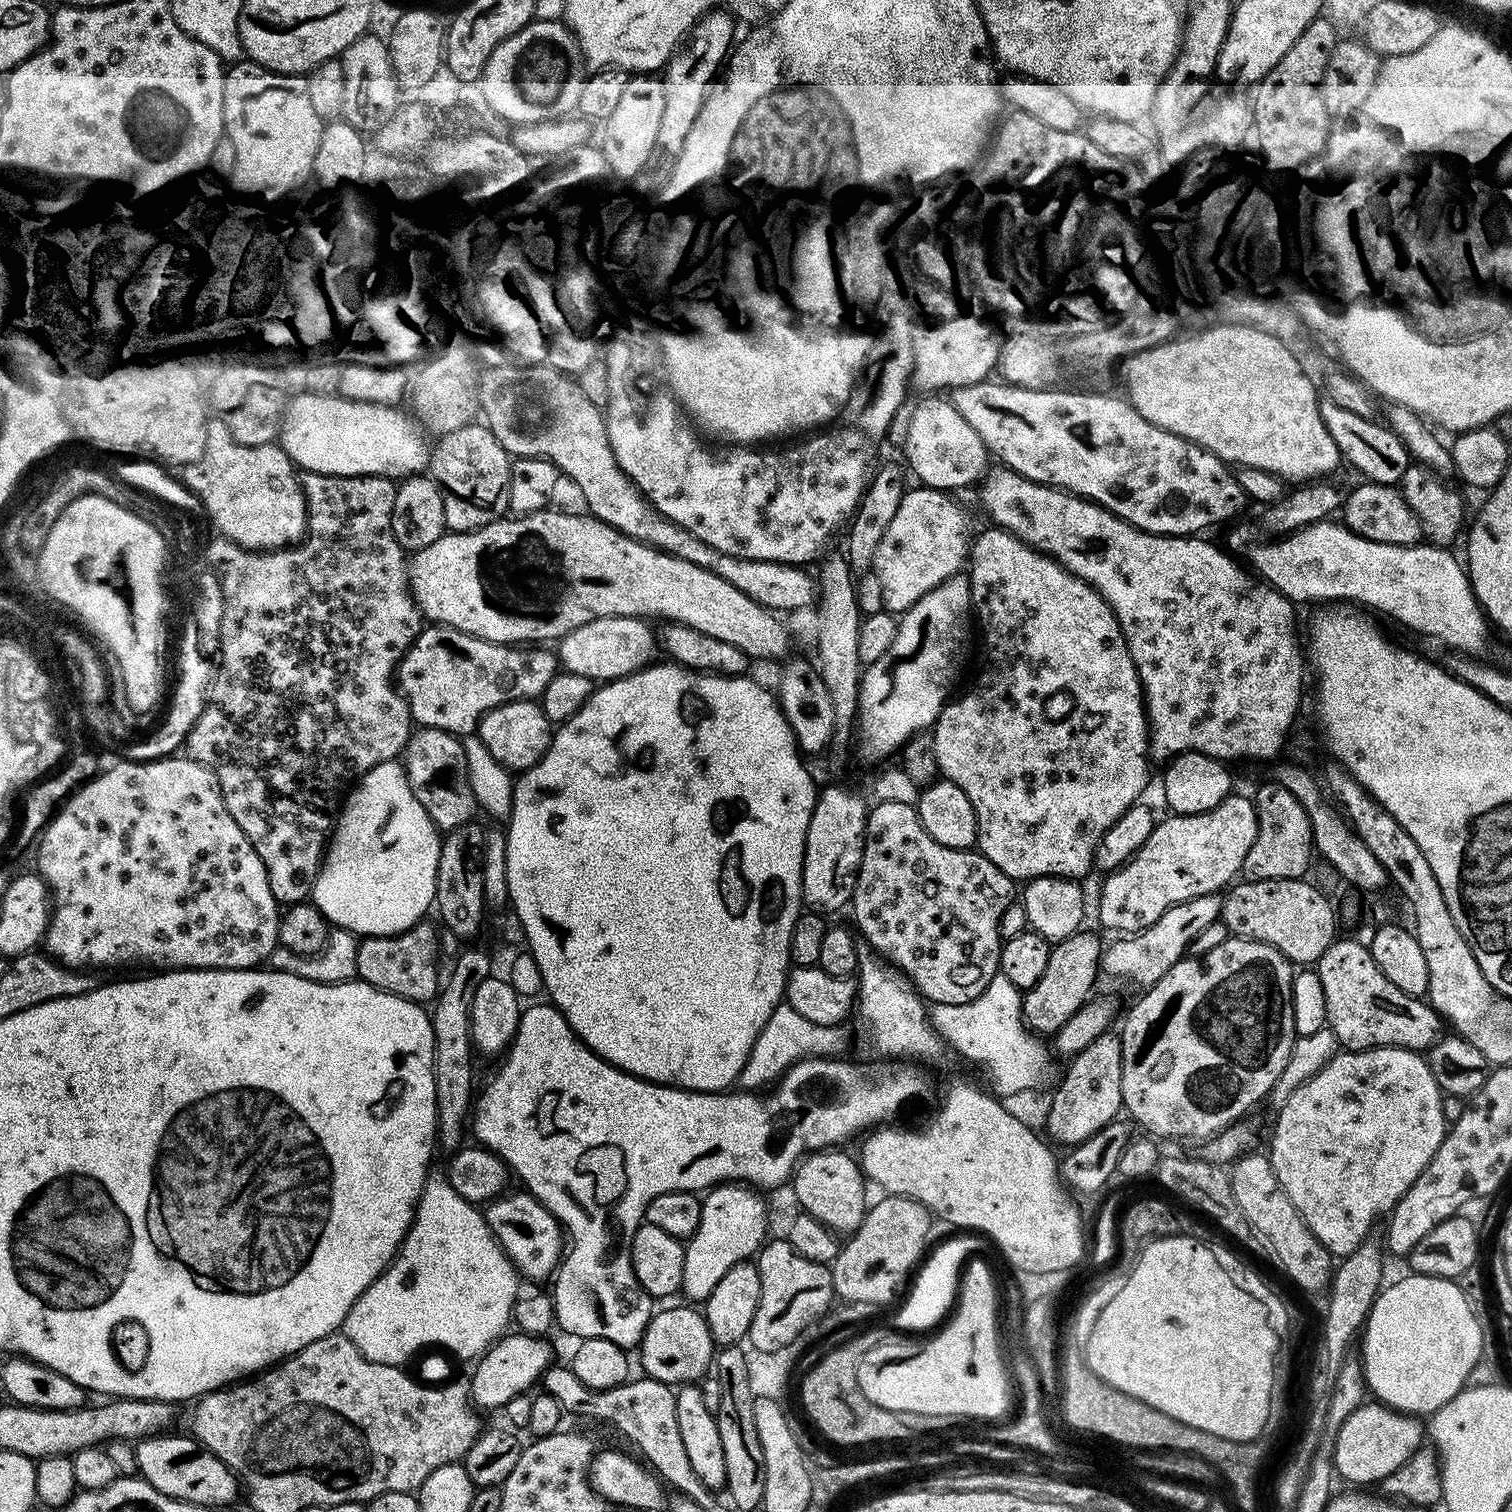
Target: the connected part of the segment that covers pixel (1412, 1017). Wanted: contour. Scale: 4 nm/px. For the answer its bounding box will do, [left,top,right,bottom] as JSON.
[1314,938,1442,1054]

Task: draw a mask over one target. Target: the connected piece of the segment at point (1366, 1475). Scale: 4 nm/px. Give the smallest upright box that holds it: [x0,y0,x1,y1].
[1336,1402,1426,1486]

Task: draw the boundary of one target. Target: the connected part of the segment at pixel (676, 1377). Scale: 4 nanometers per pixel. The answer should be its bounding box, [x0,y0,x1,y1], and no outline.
[638,1306,718,1386]

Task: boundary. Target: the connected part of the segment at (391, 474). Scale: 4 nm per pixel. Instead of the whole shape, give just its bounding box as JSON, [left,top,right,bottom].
[278,390,430,478]

